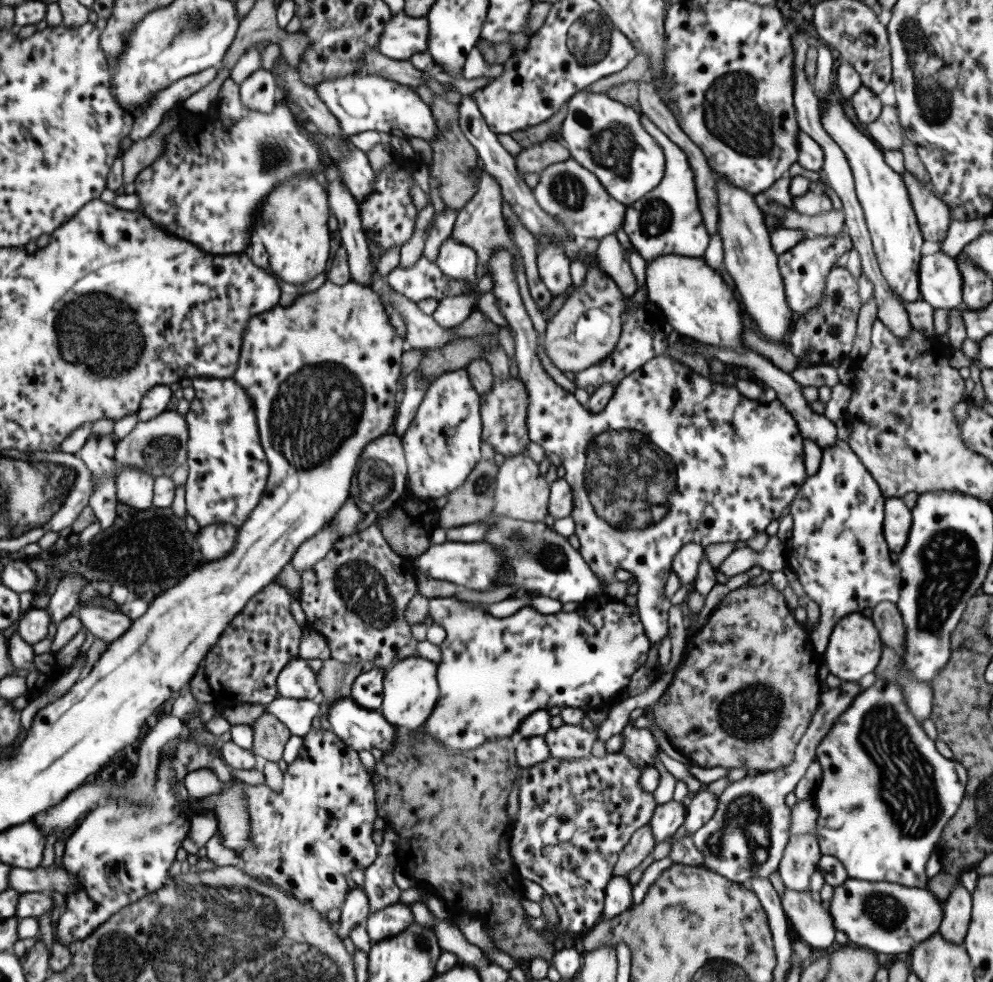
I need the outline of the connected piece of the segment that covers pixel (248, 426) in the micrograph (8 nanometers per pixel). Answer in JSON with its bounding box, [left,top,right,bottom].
[184,377,269,528]

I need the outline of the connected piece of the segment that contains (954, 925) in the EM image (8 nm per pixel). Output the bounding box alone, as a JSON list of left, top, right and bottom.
[939,883,972,944]

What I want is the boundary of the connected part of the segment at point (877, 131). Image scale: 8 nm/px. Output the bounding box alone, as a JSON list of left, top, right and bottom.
[866,105,905,150]

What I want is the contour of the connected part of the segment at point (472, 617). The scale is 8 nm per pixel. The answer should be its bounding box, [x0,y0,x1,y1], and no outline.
[423,597,652,754]

